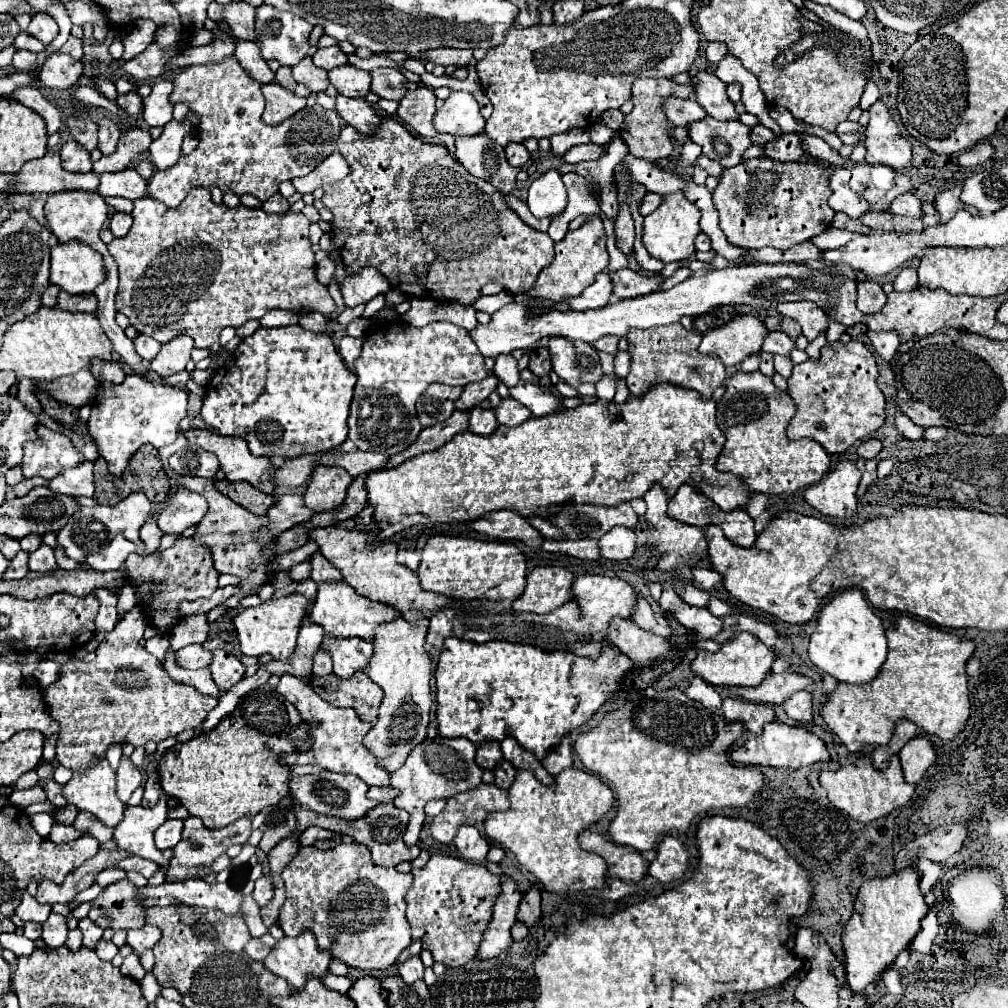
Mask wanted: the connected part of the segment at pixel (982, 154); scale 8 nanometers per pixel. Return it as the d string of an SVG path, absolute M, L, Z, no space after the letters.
M980 142L980 144L972 146L970 150L962 152L958 156L958 162L960 162L960 166L972 168L972 166L978 166L978 164L986 162L988 158L992 158L992 154L994 154L994 146L990 142Z

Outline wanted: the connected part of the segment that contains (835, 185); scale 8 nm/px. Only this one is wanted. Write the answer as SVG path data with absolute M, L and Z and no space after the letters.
M836 168L836 172L830 178L832 196L830 196L828 204L834 212L846 212L850 218L862 218L870 210L870 204L866 198L858 196L848 186L848 180L850 180L850 170Z

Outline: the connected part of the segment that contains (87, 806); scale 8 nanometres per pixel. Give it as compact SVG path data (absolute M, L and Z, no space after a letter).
M100 760L94 768L86 770L86 772L74 772L74 778L64 786L62 794L68 800L68 804L76 806L78 810L94 814L108 828L114 828L124 818L126 804L122 804L122 800L118 800L118 794L116 794L116 772L110 768L110 764L106 760Z

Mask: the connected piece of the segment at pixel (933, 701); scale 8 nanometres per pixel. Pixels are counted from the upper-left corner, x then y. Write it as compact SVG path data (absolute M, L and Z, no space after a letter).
M900 616L886 636L888 658L880 674L868 684L838 684L836 692L828 694L822 708L824 722L850 752L860 752L866 746L886 746L900 720L912 720L924 734L938 736L940 740L954 740L964 730L970 716L966 662L974 654L974 642L912 616Z

